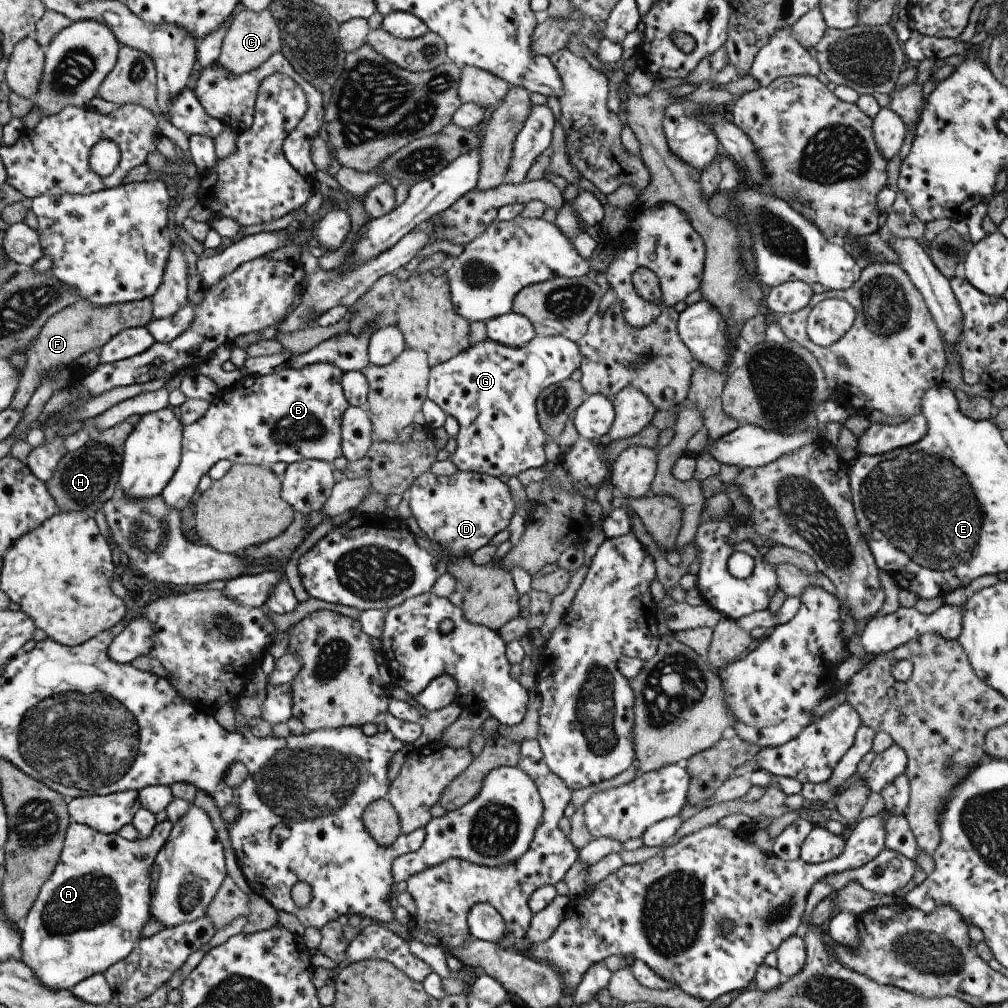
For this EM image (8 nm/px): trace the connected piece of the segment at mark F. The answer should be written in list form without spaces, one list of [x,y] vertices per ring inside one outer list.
[[[151,298],[110,306],[96,306],[88,299],[80,299],[73,305],[48,317],[36,338],[24,350],[27,365],[21,372],[10,408],[15,411],[23,411],[31,401],[34,391],[52,369],[74,365],[76,360],[87,352],[99,351],[120,331],[132,327],[147,327],[152,319],[153,302]]]

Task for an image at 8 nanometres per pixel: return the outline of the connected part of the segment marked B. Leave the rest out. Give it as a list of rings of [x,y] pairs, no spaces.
[[[329,362],[312,363],[299,369],[294,367],[290,369],[284,369],[277,371],[276,373],[270,373],[269,375],[246,375],[243,377],[236,386],[231,389],[224,389],[218,392],[216,400],[211,402],[208,410],[204,413],[202,418],[199,418],[196,422],[189,425],[183,425],[183,433],[181,440],[181,461],[179,462],[178,468],[174,473],[174,476],[170,479],[170,482],[164,487],[161,492],[161,497],[171,506],[174,507],[178,512],[192,500],[194,492],[198,488],[199,480],[204,475],[208,475],[208,471],[216,462],[222,459],[230,460],[233,463],[244,463],[245,465],[258,465],[266,468],[271,468],[274,463],[285,462],[287,465],[302,459],[318,459],[329,463],[343,455],[342,450],[342,439],[341,439],[341,422],[344,411],[351,405],[348,399],[344,396],[343,386],[341,383],[344,372],[340,370],[339,366],[333,365]]]

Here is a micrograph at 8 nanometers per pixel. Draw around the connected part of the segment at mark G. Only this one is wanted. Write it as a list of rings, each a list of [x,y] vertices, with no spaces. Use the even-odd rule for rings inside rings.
[[[552,335],[547,337],[535,336],[527,342],[526,345],[521,347],[509,347],[500,344],[499,342],[486,339],[476,344],[470,345],[465,351],[457,354],[454,358],[447,360],[446,362],[437,364],[431,367],[429,372],[429,381],[427,384],[427,398],[432,402],[435,402],[441,409],[450,416],[453,416],[459,424],[458,436],[455,436],[457,440],[457,449],[450,459],[459,468],[460,471],[475,472],[475,473],[486,473],[487,475],[492,475],[493,477],[502,476],[518,476],[520,472],[528,470],[528,468],[538,467],[546,464],[544,455],[544,443],[545,443],[545,432],[540,426],[538,415],[537,415],[537,398],[540,393],[548,386],[556,384],[561,380],[571,378],[570,375],[574,370],[579,369],[581,365],[581,354],[579,351],[579,346],[577,343],[572,342],[562,335]]]

